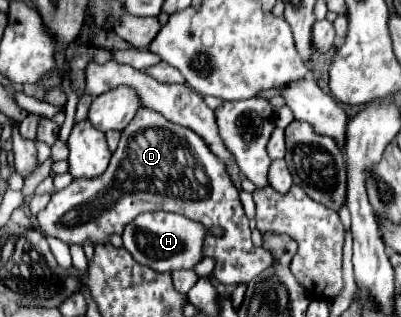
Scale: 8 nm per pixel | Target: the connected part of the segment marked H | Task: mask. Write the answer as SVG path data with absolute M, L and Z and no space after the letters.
M143 213L123 231L123 245L129 249L135 261L151 267L153 271L175 271L175 269L193 269L201 259L205 229L195 221L189 221L177 213Z

